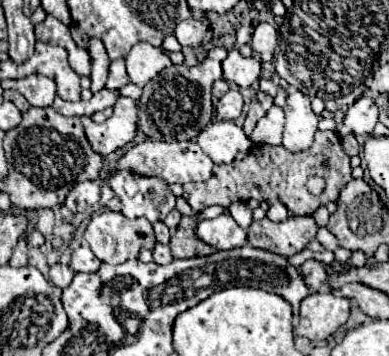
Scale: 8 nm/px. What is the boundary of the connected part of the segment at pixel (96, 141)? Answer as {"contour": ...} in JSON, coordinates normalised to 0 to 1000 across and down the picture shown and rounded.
{"contour":[[[306,275],[296,287],[290,326],[275,331],[265,348],[244,348],[224,326],[213,326],[208,343],[219,354],[219,376],[224,376],[234,416],[249,433],[275,438],[275,433],[296,427],[301,416],[316,416],[321,404],[332,404],[347,388],[352,298],[337,275]]]}

